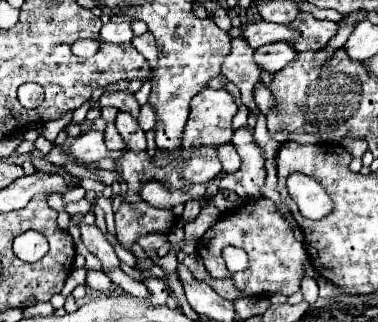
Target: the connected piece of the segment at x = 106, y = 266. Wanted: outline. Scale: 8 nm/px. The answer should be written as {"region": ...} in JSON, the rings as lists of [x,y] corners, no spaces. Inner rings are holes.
{"region":[[[75,214],[75,216],[73,216],[73,222],[75,222],[75,224],[79,226],[79,230],[81,230],[81,242],[85,244],[85,248],[101,260],[101,270],[103,270],[105,274],[107,274],[109,270],[113,270],[113,268],[121,268],[121,262],[119,262],[113,246],[105,240],[103,232],[101,232],[97,226],[85,224],[81,214]]]}

